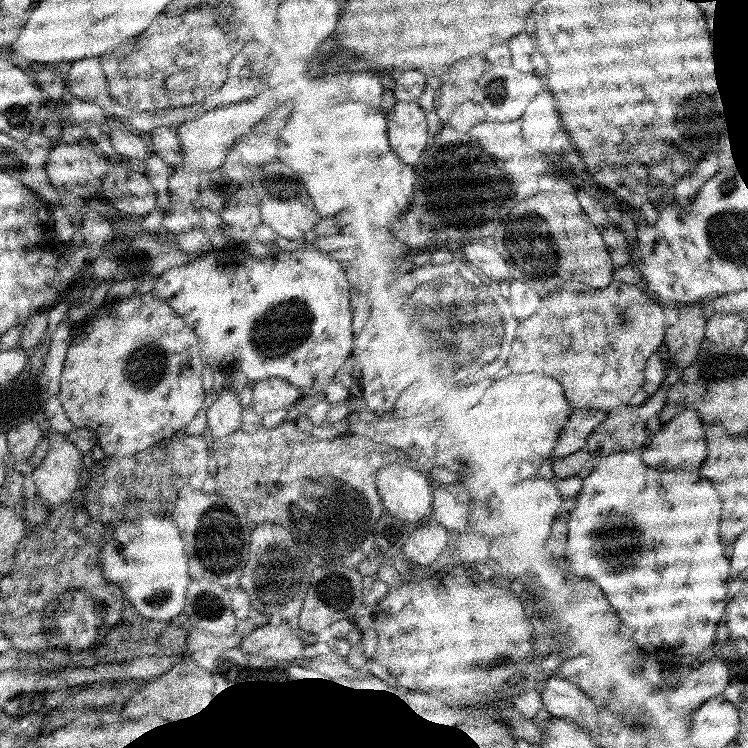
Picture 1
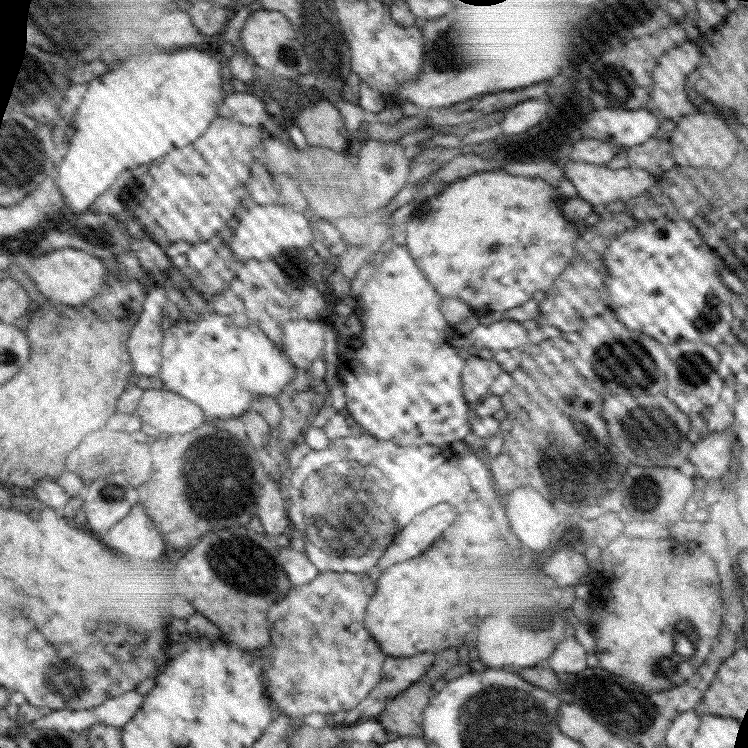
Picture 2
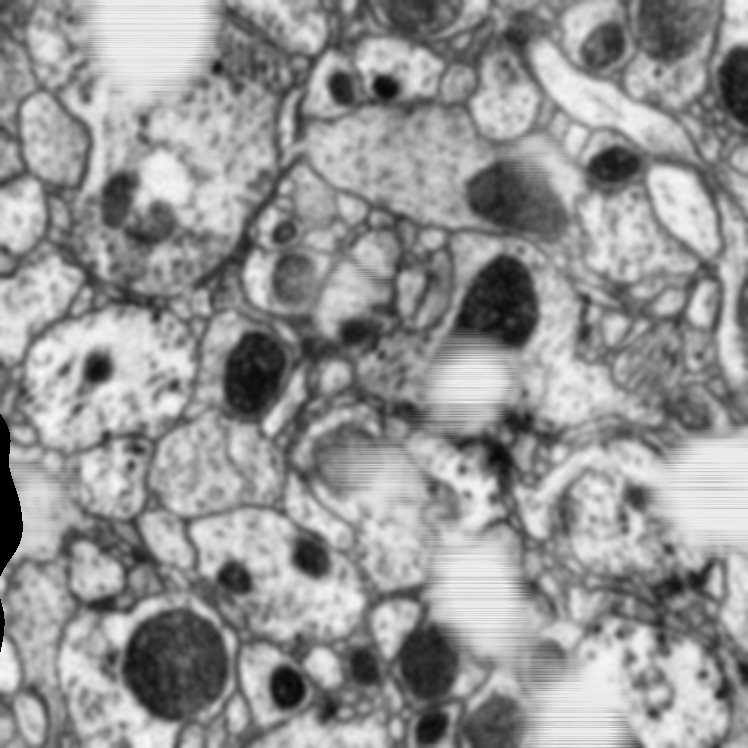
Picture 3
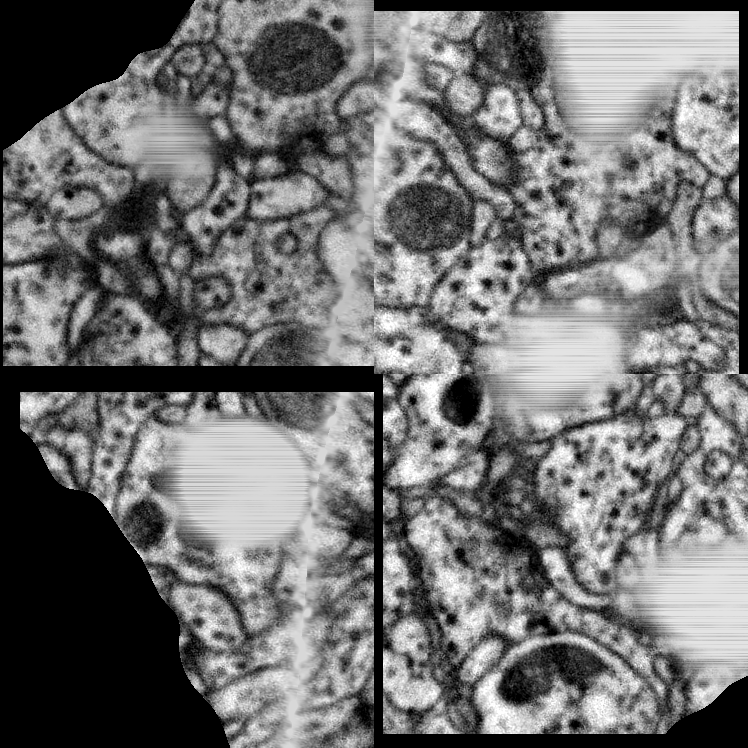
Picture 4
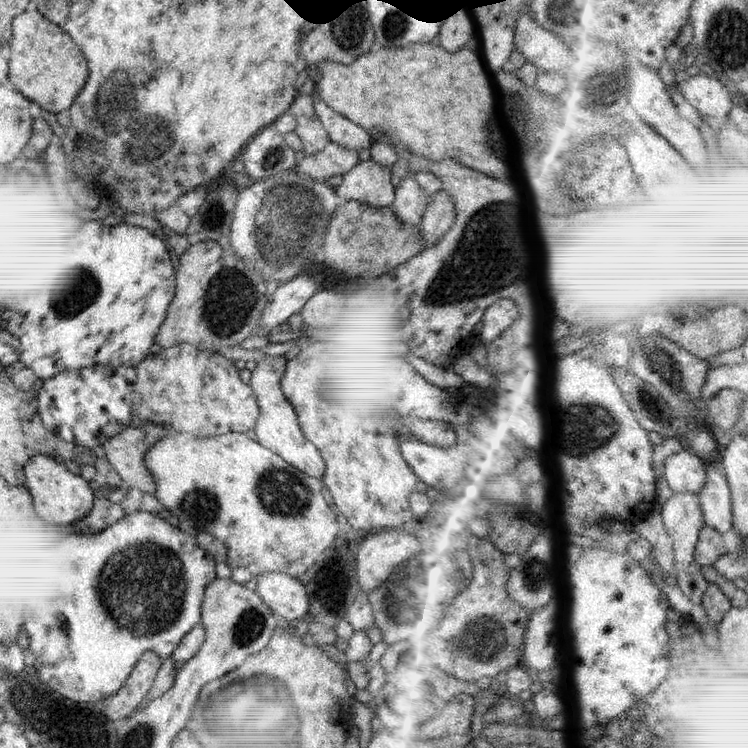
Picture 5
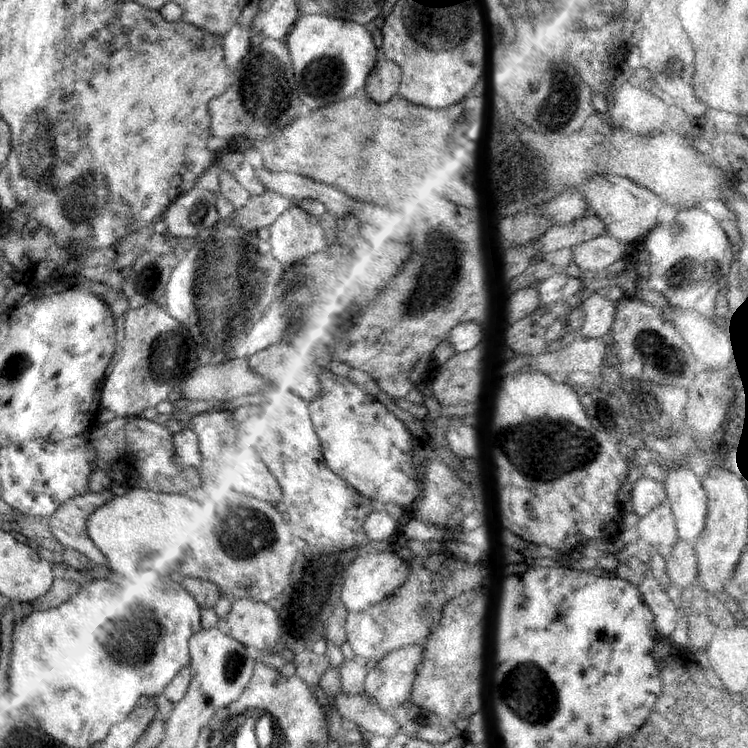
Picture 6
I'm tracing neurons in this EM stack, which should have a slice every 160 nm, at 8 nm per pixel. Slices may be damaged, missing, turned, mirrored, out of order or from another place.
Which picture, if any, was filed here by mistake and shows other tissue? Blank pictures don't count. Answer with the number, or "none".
4

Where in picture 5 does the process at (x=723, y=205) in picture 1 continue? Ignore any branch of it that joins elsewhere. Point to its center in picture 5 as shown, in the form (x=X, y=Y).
(x=98, y=299)

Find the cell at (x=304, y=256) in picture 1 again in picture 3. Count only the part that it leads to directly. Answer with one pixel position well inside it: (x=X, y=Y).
(x=473, y=471)

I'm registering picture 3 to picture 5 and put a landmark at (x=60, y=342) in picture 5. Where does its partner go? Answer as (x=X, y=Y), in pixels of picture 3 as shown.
(x=90, y=419)

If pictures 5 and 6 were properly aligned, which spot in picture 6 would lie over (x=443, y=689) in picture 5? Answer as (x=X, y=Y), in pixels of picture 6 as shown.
(x=429, y=738)

